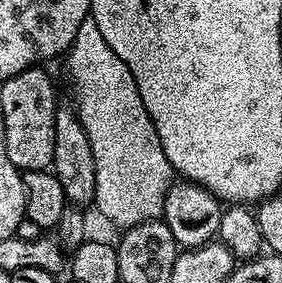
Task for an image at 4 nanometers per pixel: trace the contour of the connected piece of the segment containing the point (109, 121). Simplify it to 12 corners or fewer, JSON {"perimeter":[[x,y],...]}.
{"perimeter":[[86,17],[64,57],[122,231],[159,220],[172,170],[132,71]]}

